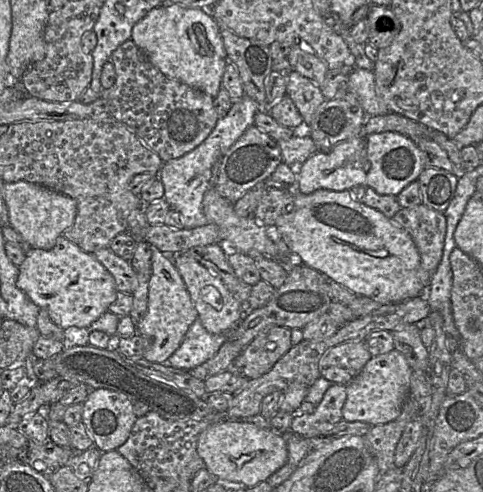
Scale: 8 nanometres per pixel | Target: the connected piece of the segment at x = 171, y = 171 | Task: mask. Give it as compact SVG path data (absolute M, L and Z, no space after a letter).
M244 95L232 103L224 117L217 120L215 127L201 144L183 156L162 164L158 178L164 187L163 198L170 208L179 212L183 228L191 229L209 223L203 213L202 203L205 192L214 187L224 155L243 133L254 125L254 117L259 109L257 102Z

